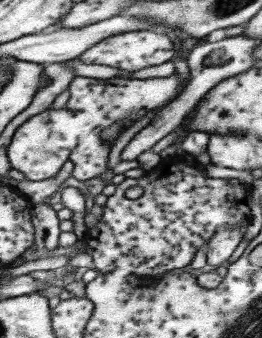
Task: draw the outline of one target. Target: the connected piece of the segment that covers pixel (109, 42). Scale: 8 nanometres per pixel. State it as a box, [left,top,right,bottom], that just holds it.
[77,30,173,72]

